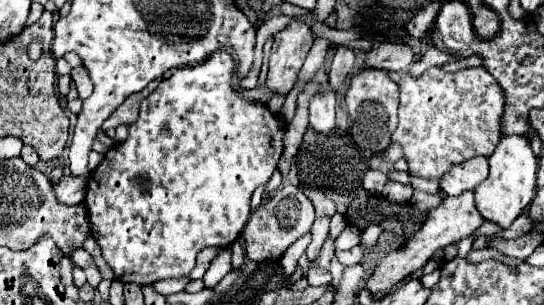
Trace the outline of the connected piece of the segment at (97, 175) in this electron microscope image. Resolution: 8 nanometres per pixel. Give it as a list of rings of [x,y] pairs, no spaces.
[[[226,49],[216,51],[212,55],[212,59],[208,59],[202,65],[176,69],[168,79],[162,79],[160,85],[142,101],[140,117],[138,117],[138,121],[134,121],[128,127],[126,143],[116,143],[106,153],[100,167],[90,173],[88,191],[86,191],[86,199],[84,199],[84,203],[88,207],[88,215],[90,215],[90,231],[92,231],[92,237],[96,239],[96,243],[100,245],[102,255],[104,255],[106,263],[112,267],[118,281],[136,283],[136,285],[152,285],[162,279],[184,277],[190,273],[190,269],[194,269],[196,255],[204,247],[230,247],[238,239],[238,235],[242,233],[242,229],[248,221],[248,215],[250,215],[250,197],[252,197],[254,189],[258,185],[266,185],[266,181],[270,179],[270,175],[278,167],[278,161],[282,155],[284,121],[280,117],[276,117],[274,113],[270,113],[270,109],[266,105],[250,103],[250,101],[242,99],[232,89],[232,81],[234,81],[234,61]]]

